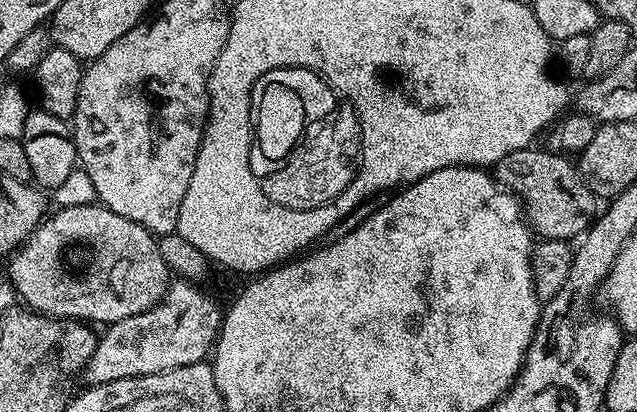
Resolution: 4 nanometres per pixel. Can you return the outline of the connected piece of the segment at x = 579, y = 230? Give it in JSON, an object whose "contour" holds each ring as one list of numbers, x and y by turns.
{"contour":[[538,147,521,148,512,150,512,154,504,154,504,158,493,165,492,175,518,199,526,223,541,239,573,241,581,237,596,219,594,191,583,182,577,167,566,161,569,159,565,155,557,151,545,152]]}

